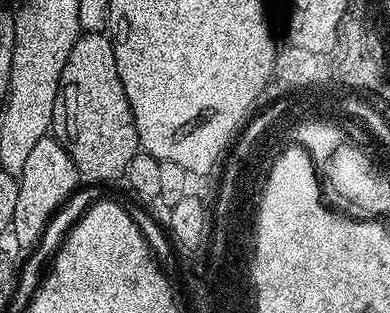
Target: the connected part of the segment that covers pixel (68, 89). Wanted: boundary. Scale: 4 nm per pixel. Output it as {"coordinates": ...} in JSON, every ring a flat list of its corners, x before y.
{"coordinates":[[88,31,80,35,60,75,58,98,52,115,53,135,73,157,80,176,87,181,120,178,141,148,133,109,117,73,115,46,106,34]]}

